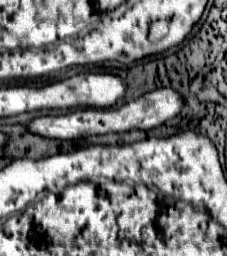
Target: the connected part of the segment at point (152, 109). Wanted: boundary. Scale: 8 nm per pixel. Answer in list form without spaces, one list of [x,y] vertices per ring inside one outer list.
[[[157,88],[153,92],[143,94],[135,102],[125,102],[121,108],[107,108],[107,110],[75,110],[61,116],[39,116],[27,124],[27,130],[31,134],[43,136],[43,138],[55,138],[55,140],[77,140],[83,136],[97,136],[97,134],[109,134],[109,132],[129,132],[133,128],[139,130],[151,130],[161,126],[165,120],[175,118],[183,106],[183,98],[173,88]]]

